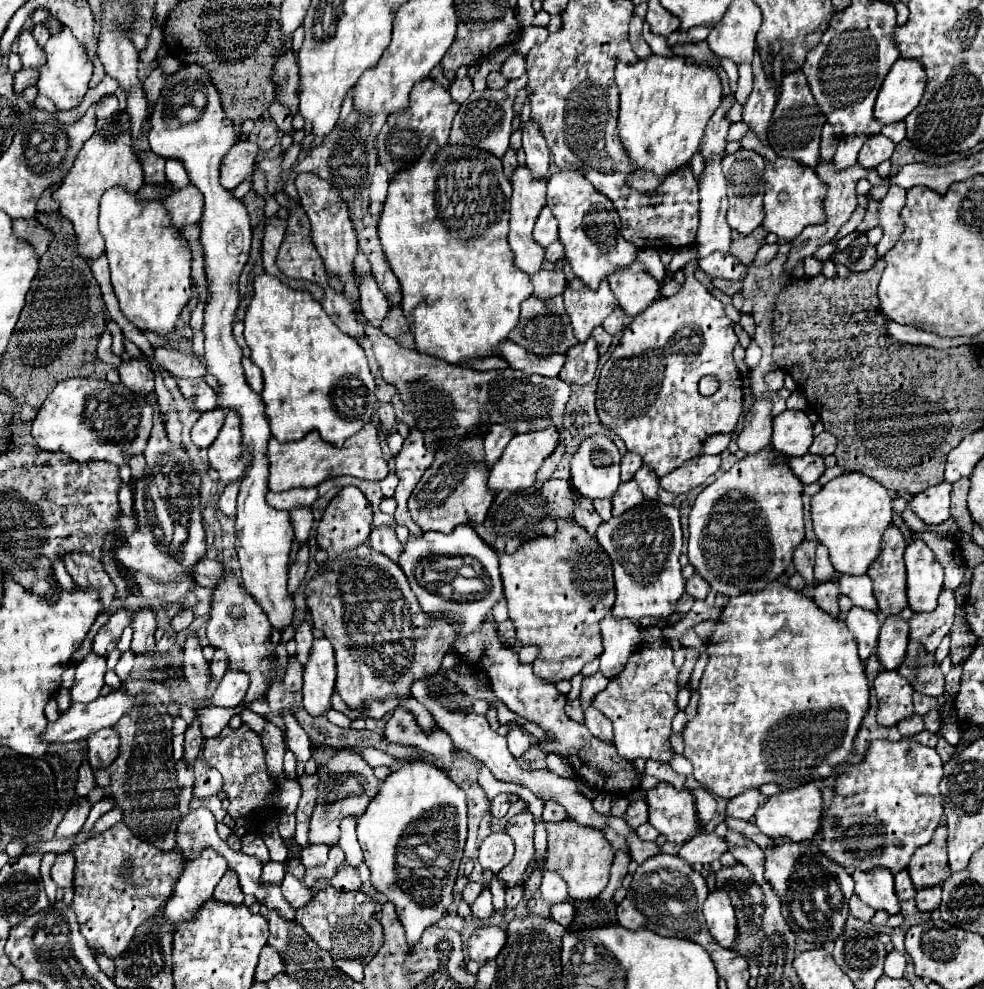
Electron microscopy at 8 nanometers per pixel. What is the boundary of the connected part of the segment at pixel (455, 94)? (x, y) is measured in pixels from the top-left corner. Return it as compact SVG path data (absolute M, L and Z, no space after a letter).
M470 78L454 80L454 82L450 84L448 92L450 92L450 96L452 96L452 100L454 100L456 104L462 104L462 102L470 96L470 92L472 92L472 80L470 80Z

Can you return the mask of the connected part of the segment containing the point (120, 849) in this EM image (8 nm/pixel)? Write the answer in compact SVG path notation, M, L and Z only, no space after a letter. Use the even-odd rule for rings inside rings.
M124 822L114 824L106 832L100 832L92 838L88 838L84 844L74 848L76 856L76 876L74 876L74 900L72 908L78 916L80 932L86 938L90 950L94 956L104 954L112 960L118 960L122 952L126 952L130 940L136 936L138 928L156 916L156 912L162 908L162 904L172 896L174 884L178 882L178 876L182 876L182 858L178 852L162 852L154 848L152 844L146 844L144 840L138 840ZM130 862L130 874L124 874L124 864Z

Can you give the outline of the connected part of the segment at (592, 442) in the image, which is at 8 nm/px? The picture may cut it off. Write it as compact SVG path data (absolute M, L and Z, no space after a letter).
M604 434L584 440L572 458L572 484L582 496L612 498L620 486L620 452Z

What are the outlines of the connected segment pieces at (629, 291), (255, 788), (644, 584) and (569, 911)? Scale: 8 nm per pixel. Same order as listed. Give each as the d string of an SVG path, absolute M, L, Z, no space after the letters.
M634 262L630 268L616 270L608 276L610 290L614 292L618 306L628 316L642 314L658 298L658 282L644 272L644 268Z
M242 724L238 730L224 728L218 736L208 738L204 742L202 756L210 768L222 774L224 792L228 794L230 800L228 814L234 820L250 820L252 824L260 824L260 826L270 826L276 820L276 816L280 814L278 810L280 788L276 780L268 774L266 752L258 732L254 732L248 724Z
M644 500L638 508L604 522L598 528L596 538L614 566L616 602L612 606L612 614L620 620L634 620L638 626L642 618L666 620L676 610L686 586L682 566L678 562L682 554L678 510L662 502Z
M572 902L558 904L558 906L550 908L550 912L552 912L552 918L554 918L558 924L562 924L564 928L568 928L568 926L572 924L572 920L576 918L576 908L574 908Z

